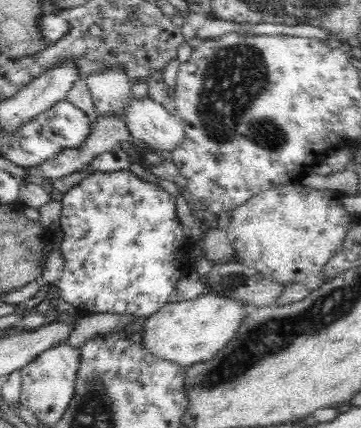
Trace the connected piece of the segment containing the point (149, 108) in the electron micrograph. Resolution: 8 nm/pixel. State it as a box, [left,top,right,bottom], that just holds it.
[124,95,185,152]

